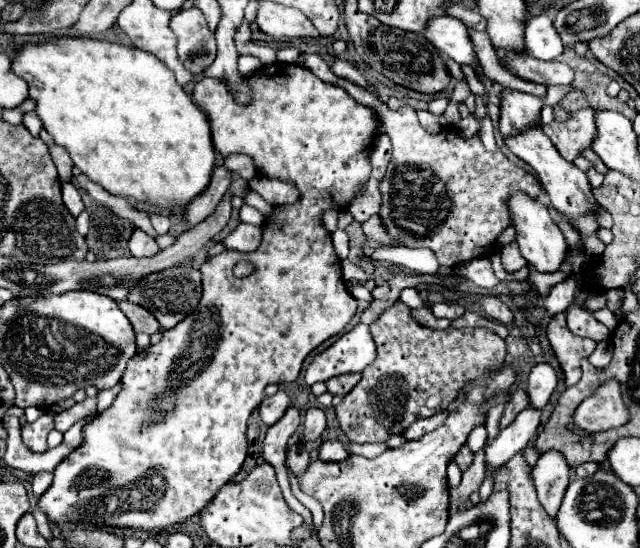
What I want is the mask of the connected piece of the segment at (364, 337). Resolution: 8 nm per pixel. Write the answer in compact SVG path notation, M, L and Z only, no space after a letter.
M358 323L352 331L344 333L326 351L316 355L306 369L306 383L328 381L344 373L362 373L374 361L374 341L370 327Z

